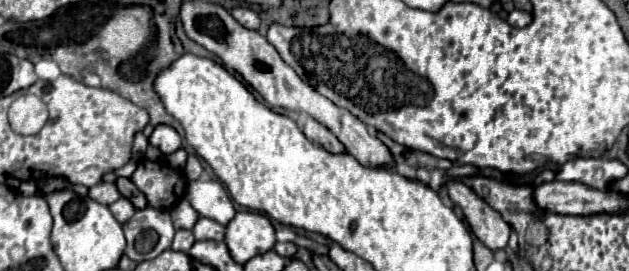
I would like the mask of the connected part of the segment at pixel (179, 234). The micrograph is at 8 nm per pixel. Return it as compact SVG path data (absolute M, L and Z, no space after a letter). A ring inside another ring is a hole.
M176 230L176 236L174 236L174 242L172 242L172 250L182 250L182 252L188 252L190 246L196 242L192 230Z

